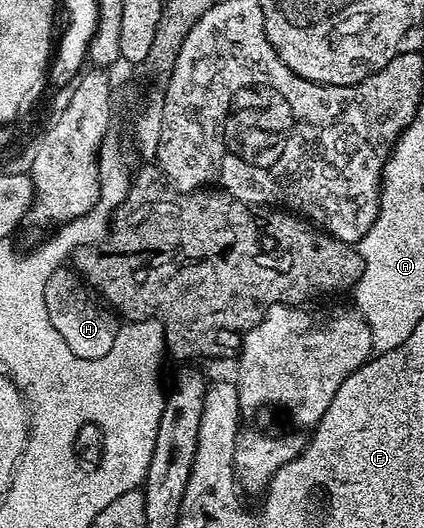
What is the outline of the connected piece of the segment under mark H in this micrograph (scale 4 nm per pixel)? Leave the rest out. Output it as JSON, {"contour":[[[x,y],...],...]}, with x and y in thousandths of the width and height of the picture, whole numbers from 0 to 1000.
{"contour":[[[158,504],[137,508],[116,527],[106,542],[106,587],[134,633],[153,640],[153,655],[198,678],[245,674],[267,655],[285,619],[274,593],[229,566],[226,555],[196,536],[184,515]]]}

